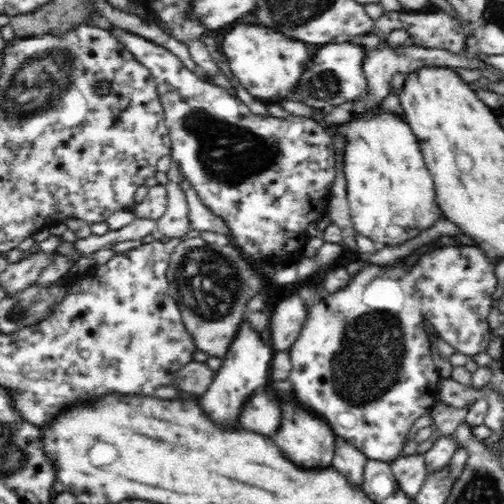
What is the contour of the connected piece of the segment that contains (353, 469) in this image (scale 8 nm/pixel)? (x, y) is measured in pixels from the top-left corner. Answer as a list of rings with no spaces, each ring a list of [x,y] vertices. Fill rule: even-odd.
[[[337,439],[334,449],[332,464],[336,466],[336,470],[340,470],[348,481],[358,484],[361,488],[361,481],[364,474],[364,465],[369,458],[355,446]]]

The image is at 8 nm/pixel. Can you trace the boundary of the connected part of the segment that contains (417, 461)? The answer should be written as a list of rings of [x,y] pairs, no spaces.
[[[407,455],[397,457],[391,462],[392,473],[399,482],[400,489],[414,499],[424,484],[426,474],[426,461],[424,455]]]

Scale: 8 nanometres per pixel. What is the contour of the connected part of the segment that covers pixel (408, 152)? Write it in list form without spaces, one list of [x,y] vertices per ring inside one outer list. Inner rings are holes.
[[[376,106],[368,112],[356,112],[352,110],[352,120],[350,122],[344,122],[344,124],[334,124],[334,132],[336,134],[342,134],[346,138],[346,148],[344,148],[344,163],[342,165],[342,178],[341,180],[345,183],[345,189],[347,190],[347,200],[350,202],[350,213],[351,219],[354,225],[354,228],[360,234],[367,236],[376,244],[377,247],[382,247],[385,245],[397,245],[406,240],[410,240],[419,234],[421,230],[426,230],[431,226],[436,224],[436,221],[439,220],[437,217],[437,206],[435,198],[435,182],[426,167],[421,149],[419,139],[414,135],[412,127],[409,124],[406,124],[398,114],[394,112],[386,112],[382,106]]]

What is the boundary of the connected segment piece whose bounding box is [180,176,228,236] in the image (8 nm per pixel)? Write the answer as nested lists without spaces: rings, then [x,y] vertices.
[[[184,176],[183,180],[180,181],[180,185],[184,189],[189,207],[188,218],[191,228],[200,232],[203,230],[211,230],[212,232],[219,232],[228,236],[228,233],[225,233],[225,222],[220,217],[217,217],[216,214],[213,214],[201,202],[198,193],[191,187],[191,183]]]

